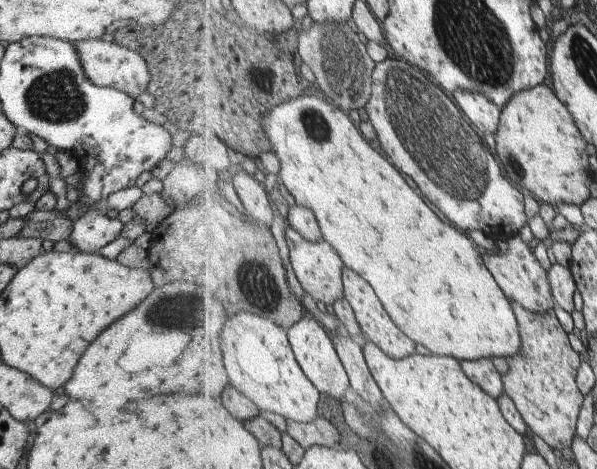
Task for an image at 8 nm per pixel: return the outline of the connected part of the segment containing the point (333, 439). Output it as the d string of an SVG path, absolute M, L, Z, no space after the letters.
M318 416L312 422L295 422L288 419L288 433L294 438L304 449L312 448L312 446L337 447L340 442L340 432L338 428L326 420Z

